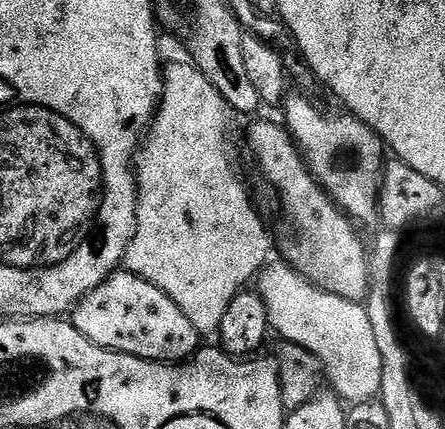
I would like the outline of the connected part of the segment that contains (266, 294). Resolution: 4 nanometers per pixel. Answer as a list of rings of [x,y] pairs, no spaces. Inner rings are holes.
[[[284,262],[266,264],[255,277],[255,291],[267,310],[270,329],[278,332],[281,340],[289,340],[310,352],[318,365],[325,367],[333,383],[332,391],[342,401],[364,404],[380,393],[383,358],[364,303],[327,294]]]

